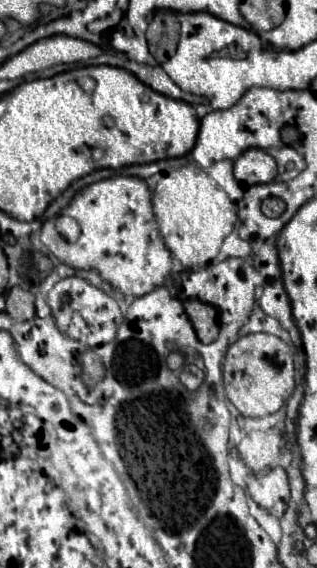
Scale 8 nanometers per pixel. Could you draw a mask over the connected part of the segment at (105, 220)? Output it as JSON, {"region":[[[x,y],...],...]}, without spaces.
{"region":[[[109,177],[81,189],[63,209],[65,215],[77,219],[81,237],[75,243],[65,241],[53,225],[53,219],[43,223],[41,243],[59,261],[75,269],[95,269],[123,295],[145,295],[161,287],[171,273],[171,253],[159,239],[151,207],[151,191],[139,177]]]}

